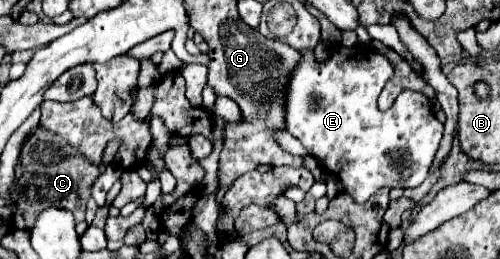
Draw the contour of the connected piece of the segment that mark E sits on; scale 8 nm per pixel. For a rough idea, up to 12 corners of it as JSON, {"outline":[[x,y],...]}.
{"outline":[[338,48],[290,76],[286,128],[358,202],[416,188],[442,138],[430,100]]}

